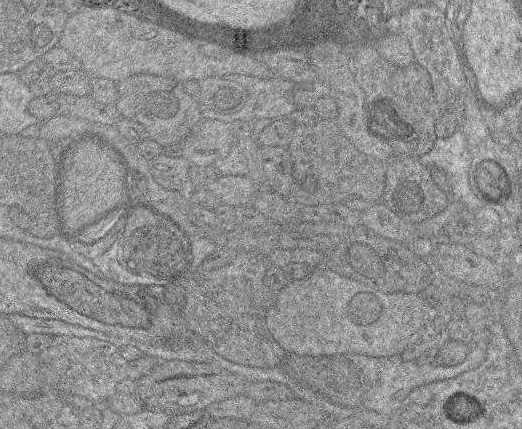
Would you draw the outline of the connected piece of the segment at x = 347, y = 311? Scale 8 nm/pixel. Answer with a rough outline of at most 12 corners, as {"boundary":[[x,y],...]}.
{"boundary":[[323,265],[277,293],[288,354],[401,355],[434,309]]}

